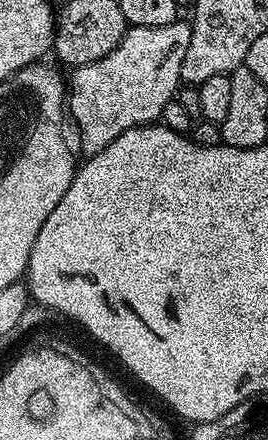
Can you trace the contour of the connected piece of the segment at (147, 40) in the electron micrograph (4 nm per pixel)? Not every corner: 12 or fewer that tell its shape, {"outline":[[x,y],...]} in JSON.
{"outline":[[129,26],[67,76],[86,157],[160,121],[192,27]]}

